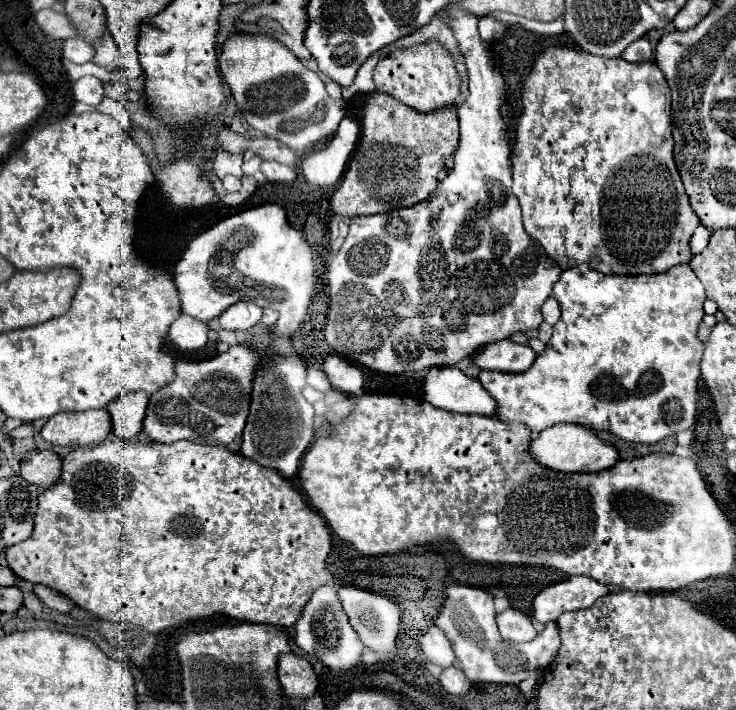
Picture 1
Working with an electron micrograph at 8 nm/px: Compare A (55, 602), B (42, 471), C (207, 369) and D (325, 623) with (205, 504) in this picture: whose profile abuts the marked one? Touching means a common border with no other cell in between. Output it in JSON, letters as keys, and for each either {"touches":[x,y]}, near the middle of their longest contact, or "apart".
{"A":{"touches":[58,591]},"B":{"touches":[59,477]},"C":{"touches":[201,444]},"D":{"touches":[307,601]}}

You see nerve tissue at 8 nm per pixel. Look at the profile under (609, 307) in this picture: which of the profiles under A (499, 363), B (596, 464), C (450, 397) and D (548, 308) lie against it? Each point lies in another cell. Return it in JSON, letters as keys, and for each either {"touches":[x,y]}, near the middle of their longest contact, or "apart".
{"A":{"touches":[511,373]},"B":{"touches":[567,422]},"C":{"touches":[489,394]},"D":{"touches":[558,307]}}

